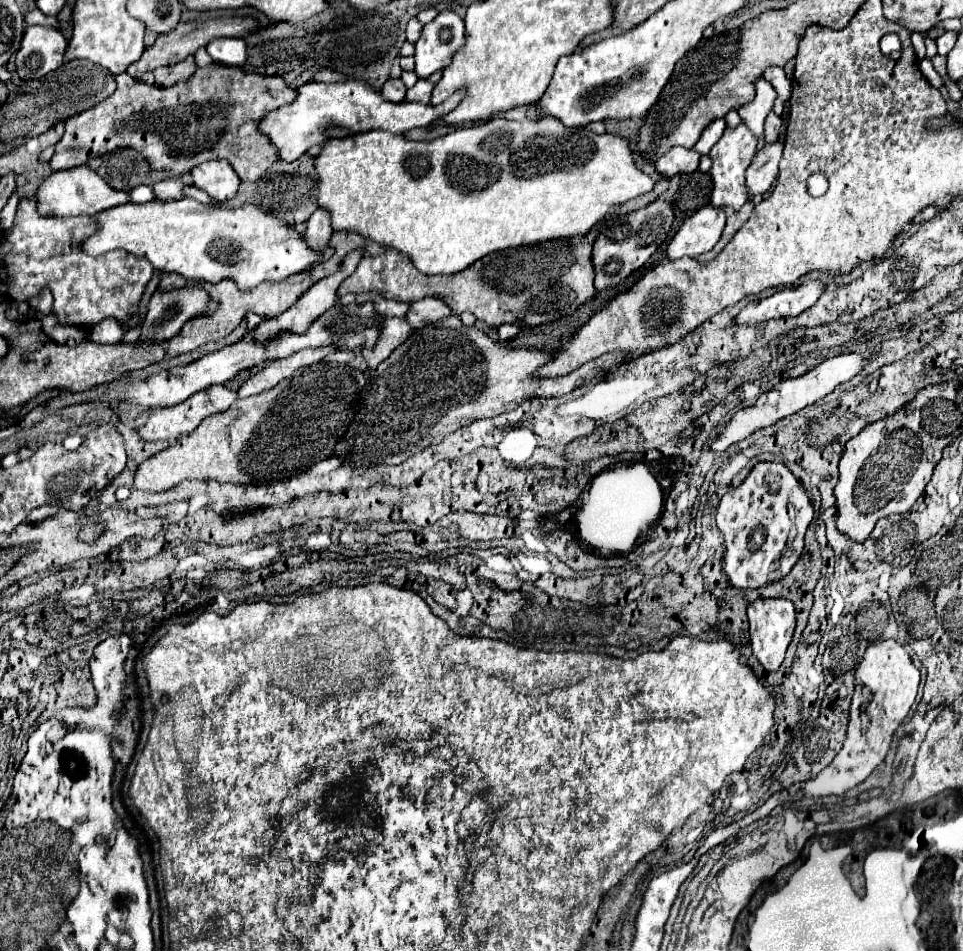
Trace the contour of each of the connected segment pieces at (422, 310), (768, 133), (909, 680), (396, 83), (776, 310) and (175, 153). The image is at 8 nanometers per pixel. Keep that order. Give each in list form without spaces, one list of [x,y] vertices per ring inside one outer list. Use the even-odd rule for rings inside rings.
[[[425,297],[421,301],[415,301],[411,303],[407,315],[405,315],[405,321],[411,329],[421,329],[429,323],[435,323],[443,317],[447,317],[451,311],[445,307],[443,301],[439,299],[433,299],[433,297]]]
[[[769,113],[765,119],[765,143],[773,143],[777,141],[777,137],[781,135],[781,119],[775,113]]]
[[[887,639],[867,647],[857,673],[855,673],[855,695],[849,709],[849,731],[843,749],[837,757],[853,757],[853,787],[865,781],[871,771],[887,757],[891,749],[891,739],[907,717],[919,687],[919,669],[913,665],[907,651],[895,641]],[[881,697],[881,701],[873,701]],[[867,709],[865,727],[863,711]]]
[[[387,79],[385,85],[381,87],[381,95],[383,95],[387,101],[393,101],[393,103],[403,101],[405,91],[407,91],[407,87],[405,87],[399,79]]]
[[[807,281],[799,289],[783,289],[767,299],[759,299],[757,303],[749,303],[743,307],[731,325],[751,325],[751,323],[763,323],[767,319],[779,319],[779,317],[797,317],[805,309],[809,309],[819,295],[825,291],[823,283],[819,281]]]
[[[211,63],[207,67],[199,67],[195,75],[187,81],[181,81],[173,87],[157,87],[141,83],[139,79],[121,73],[115,77],[117,89],[115,93],[105,99],[103,103],[71,115],[65,121],[65,133],[55,145],[55,155],[51,159],[51,169],[71,169],[85,163],[85,159],[93,155],[103,155],[117,147],[129,147],[139,151],[153,171],[167,171],[173,175],[191,173],[193,167],[211,161],[211,159],[225,159],[231,163],[233,171],[239,175],[241,181],[257,181],[279,157],[277,147],[269,145],[269,137],[259,131],[261,117],[279,109],[281,105],[289,105],[297,99],[297,91],[291,89],[281,75],[255,75],[245,73],[239,67],[227,67],[219,63]]]

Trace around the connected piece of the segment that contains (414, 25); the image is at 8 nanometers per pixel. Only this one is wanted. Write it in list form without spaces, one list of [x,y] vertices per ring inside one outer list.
[[[411,19],[411,21],[407,23],[407,27],[405,27],[405,37],[407,37],[409,43],[415,43],[415,41],[419,39],[421,27],[423,27],[423,25],[421,25],[417,19]]]

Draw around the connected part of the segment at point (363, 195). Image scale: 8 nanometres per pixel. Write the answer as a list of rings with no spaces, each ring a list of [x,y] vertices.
[[[543,117],[539,121],[509,121],[509,119],[491,119],[483,125],[463,127],[457,131],[451,131],[443,137],[437,137],[433,141],[415,143],[407,141],[403,135],[393,135],[387,131],[369,131],[363,135],[347,137],[343,131],[333,131],[331,139],[323,145],[319,157],[315,159],[315,167],[319,171],[319,193],[317,201],[319,207],[329,209],[333,229],[343,229],[349,233],[357,233],[373,243],[379,243],[381,247],[395,249],[403,255],[407,255],[417,269],[421,269],[423,275],[449,275],[463,271],[467,265],[475,263],[477,259],[493,253],[503,251],[509,247],[521,247],[521,245],[533,245],[543,241],[557,241],[557,239],[573,239],[587,233],[593,225],[597,225],[609,209],[615,205],[623,205],[629,199],[635,199],[643,193],[649,193],[653,189],[653,179],[645,175],[637,165],[631,149],[631,141],[619,133],[605,133],[595,135],[587,129],[569,129],[561,125],[561,121],[555,121],[553,117]]]

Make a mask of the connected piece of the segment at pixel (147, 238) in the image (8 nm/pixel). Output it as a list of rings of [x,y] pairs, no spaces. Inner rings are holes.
[[[181,199],[181,201],[149,201],[149,203],[127,203],[105,209],[95,217],[97,231],[81,243],[81,251],[87,255],[101,255],[107,251],[123,249],[139,259],[147,259],[155,271],[165,273],[179,273],[193,281],[205,283],[221,283],[223,279],[237,281],[241,291],[255,289],[263,281],[283,281],[291,275],[305,271],[311,263],[319,259],[315,253],[297,233],[295,227],[285,225],[283,221],[267,215],[257,205],[243,205],[239,209],[225,209],[219,205],[203,205],[195,199]]]

